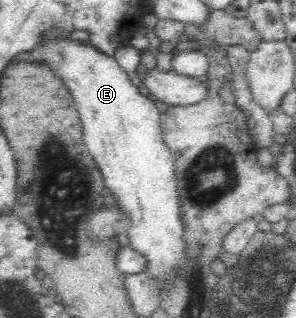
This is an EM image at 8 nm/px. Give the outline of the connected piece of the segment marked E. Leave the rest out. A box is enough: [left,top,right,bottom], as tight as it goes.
[35,27,184,284]

